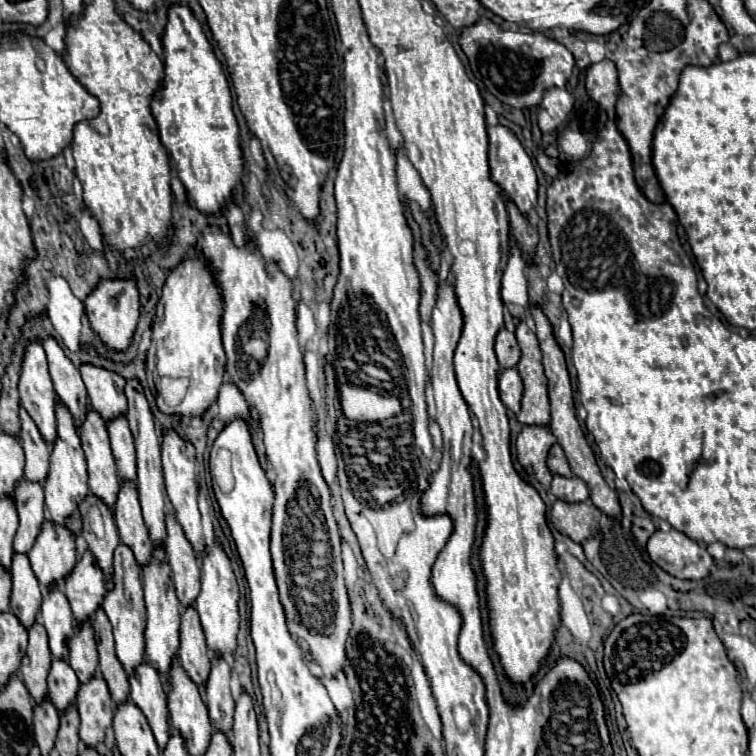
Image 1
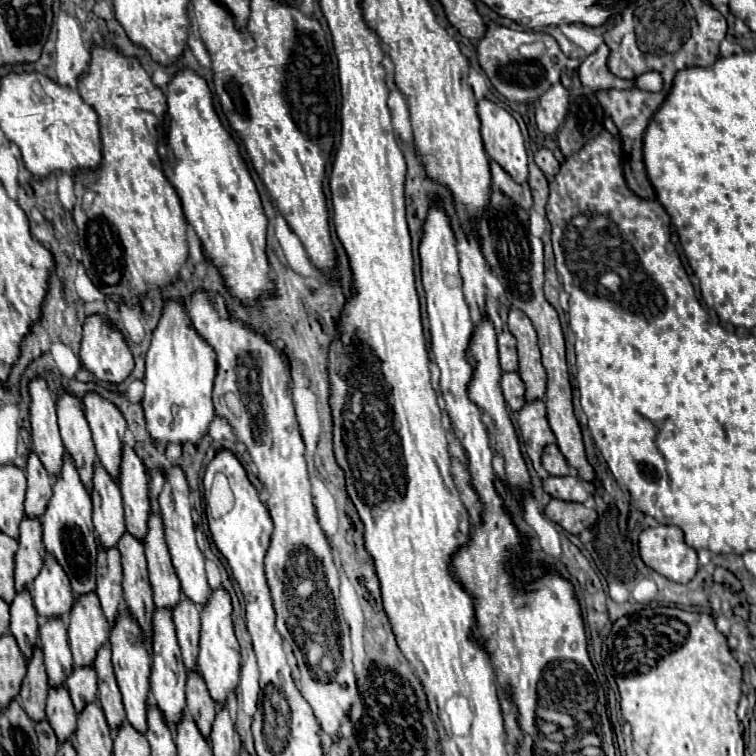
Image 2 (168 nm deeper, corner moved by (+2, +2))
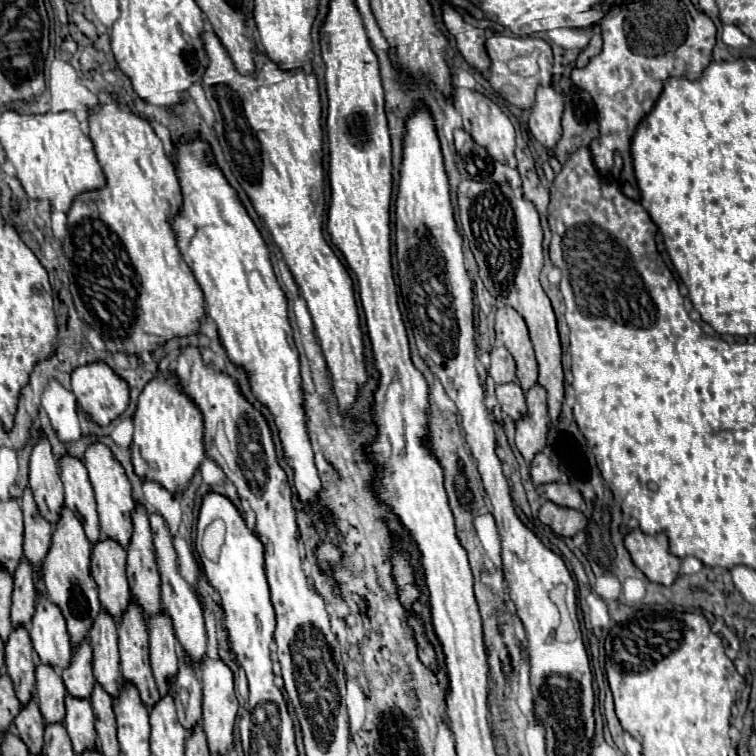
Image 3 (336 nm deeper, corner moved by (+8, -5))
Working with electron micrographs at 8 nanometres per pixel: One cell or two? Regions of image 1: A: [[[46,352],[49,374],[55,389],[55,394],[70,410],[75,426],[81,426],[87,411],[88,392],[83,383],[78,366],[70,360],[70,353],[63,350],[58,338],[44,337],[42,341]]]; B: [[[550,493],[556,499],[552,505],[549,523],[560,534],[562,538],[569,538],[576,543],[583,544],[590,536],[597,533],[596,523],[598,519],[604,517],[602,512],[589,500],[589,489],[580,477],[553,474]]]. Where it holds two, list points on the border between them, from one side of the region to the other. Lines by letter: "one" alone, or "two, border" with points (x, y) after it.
A: one
B: two, border (556, 499), (567, 502), (589, 502)

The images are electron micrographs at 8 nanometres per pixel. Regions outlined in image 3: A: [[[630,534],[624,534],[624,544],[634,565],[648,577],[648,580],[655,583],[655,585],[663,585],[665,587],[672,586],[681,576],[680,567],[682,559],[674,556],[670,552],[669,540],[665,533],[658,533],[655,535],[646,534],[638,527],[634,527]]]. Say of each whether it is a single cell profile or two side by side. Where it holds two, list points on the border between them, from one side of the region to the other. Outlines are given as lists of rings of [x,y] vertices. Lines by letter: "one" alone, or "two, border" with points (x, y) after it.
A: one

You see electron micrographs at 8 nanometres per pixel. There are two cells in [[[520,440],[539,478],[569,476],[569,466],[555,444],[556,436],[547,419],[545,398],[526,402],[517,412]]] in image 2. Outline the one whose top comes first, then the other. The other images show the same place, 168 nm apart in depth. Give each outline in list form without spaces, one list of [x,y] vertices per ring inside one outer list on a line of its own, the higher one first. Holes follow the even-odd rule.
[[[545,398],[526,402],[520,412],[517,412],[517,420],[520,440],[524,443],[527,456],[539,478],[547,478],[548,474],[541,463],[541,456],[546,446],[555,442],[556,436],[548,423]]]
[[[555,442],[548,444],[541,456],[541,463],[549,476],[569,476],[569,466]]]

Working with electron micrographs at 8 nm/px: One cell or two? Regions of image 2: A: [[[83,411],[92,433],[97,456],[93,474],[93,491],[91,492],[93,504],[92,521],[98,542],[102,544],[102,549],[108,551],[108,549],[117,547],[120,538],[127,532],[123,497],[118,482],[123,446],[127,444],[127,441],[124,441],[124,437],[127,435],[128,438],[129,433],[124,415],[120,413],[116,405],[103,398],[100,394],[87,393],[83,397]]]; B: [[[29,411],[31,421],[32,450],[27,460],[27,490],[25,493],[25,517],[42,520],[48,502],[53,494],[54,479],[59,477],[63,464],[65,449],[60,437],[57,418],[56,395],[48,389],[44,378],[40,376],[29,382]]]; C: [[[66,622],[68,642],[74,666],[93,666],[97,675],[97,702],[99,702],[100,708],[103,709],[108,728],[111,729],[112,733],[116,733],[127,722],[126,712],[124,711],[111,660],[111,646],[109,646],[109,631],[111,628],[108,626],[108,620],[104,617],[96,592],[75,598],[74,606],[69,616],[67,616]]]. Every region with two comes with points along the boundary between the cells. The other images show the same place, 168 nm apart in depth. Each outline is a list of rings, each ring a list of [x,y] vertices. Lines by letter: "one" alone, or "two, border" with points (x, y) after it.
A: two, border (97, 459), (102, 468), (117, 483)
B: two, border (33, 452), (42, 465), (53, 479)
C: two, border (108, 644), (104, 643), (99, 648), (92, 662), (93, 665)

